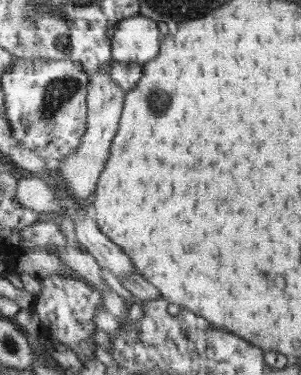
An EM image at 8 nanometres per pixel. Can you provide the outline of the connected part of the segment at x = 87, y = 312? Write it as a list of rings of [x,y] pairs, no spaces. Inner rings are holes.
[[[52,274],[40,279],[40,282],[41,290],[32,308],[40,318],[41,325],[45,330],[44,337],[47,340],[56,339],[56,341],[60,341],[62,345],[71,349],[79,359],[94,358],[94,345],[96,345],[96,341],[92,339],[92,335],[96,333],[96,321],[94,321],[94,317],[96,317],[98,307],[104,305],[104,299],[102,298],[104,295],[96,287],[93,287],[88,281],[82,278],[74,279]]]

